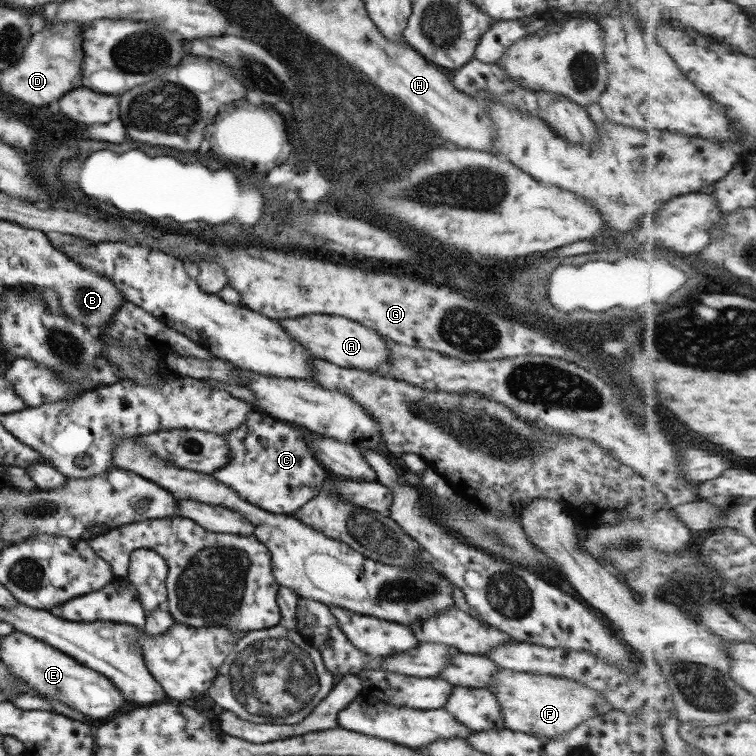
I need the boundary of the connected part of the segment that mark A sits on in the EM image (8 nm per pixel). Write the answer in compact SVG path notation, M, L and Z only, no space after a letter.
M305 315L295 318L280 318L276 319L276 321L294 342L298 342L312 358L326 360L341 368L354 368L375 373L383 372L388 367L390 352L388 352L386 342L389 340L379 336L374 330L365 328L365 326L354 320L349 320L343 316Z

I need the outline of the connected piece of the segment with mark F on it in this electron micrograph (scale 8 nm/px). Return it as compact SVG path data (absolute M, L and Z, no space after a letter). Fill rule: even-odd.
M499 669L491 675L487 689L501 707L505 729L544 738L565 734L580 723L612 709L596 690L560 676Z

